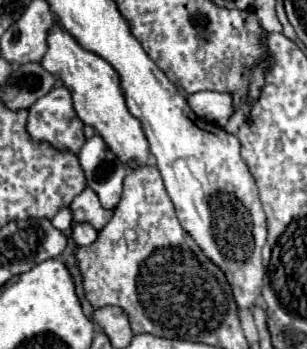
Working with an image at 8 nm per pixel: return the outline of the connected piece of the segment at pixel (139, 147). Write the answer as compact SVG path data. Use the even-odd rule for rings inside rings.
M54 27L48 35L48 53L42 59L42 67L62 79L64 87L68 87L72 93L76 115L84 121L84 125L94 127L96 133L102 135L104 143L126 167L136 169L148 161L150 147L146 133L142 123L128 111L124 91L120 87L120 75L112 65L108 65L96 53L82 49L78 41L64 33L60 27Z

